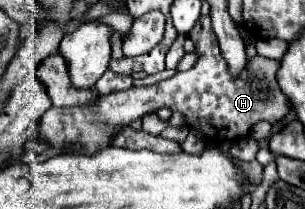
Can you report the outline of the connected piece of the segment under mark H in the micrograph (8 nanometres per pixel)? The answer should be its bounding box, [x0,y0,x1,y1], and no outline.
[38,16,288,156]

